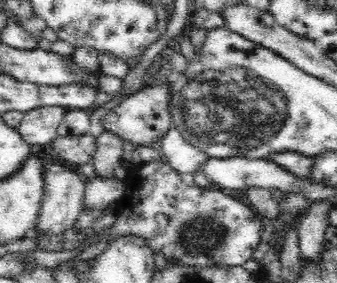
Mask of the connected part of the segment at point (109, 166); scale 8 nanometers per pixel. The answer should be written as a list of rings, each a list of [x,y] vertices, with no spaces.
[[[107,130],[95,138],[95,149],[89,161],[95,169],[93,179],[117,179],[115,167],[124,155],[122,142],[123,139]]]

